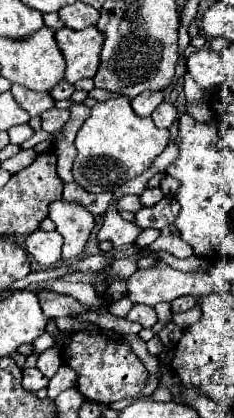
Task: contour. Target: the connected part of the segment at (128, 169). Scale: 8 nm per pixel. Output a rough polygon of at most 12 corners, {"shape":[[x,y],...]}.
{"shape":[[129,97],[95,103],[75,137],[75,183],[117,191],[147,171],[169,129]]}

